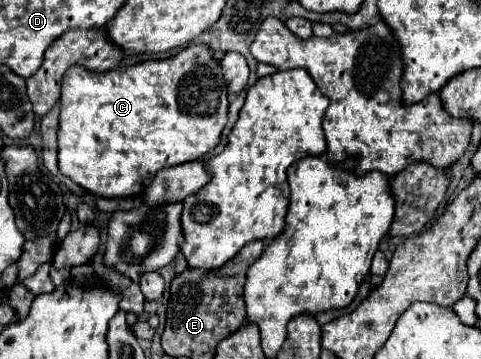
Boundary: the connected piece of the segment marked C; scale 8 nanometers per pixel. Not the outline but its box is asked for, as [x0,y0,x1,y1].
[58,44,228,198]

